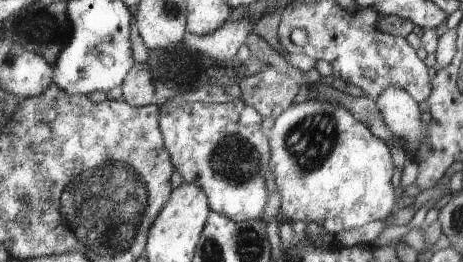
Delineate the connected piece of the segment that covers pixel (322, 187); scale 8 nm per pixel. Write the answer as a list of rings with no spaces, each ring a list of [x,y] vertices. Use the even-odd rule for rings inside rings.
[[[310,96],[308,101],[290,105],[268,131],[271,144],[270,168],[280,192],[279,218],[316,222],[335,236],[339,232],[355,229],[393,214],[396,208],[396,190],[392,184],[394,158],[386,141],[380,140],[369,126],[353,115],[344,105]]]

